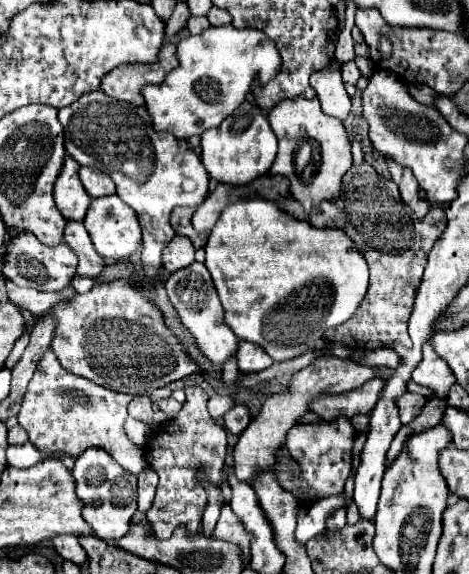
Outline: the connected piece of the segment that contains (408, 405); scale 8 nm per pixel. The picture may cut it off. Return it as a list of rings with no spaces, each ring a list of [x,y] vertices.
[[[405,391],[401,397],[399,397],[399,403],[395,403],[399,407],[399,415],[401,415],[401,423],[407,425],[411,423],[419,413],[421,409],[425,407],[427,399],[423,395],[417,395],[417,393],[409,393]]]

